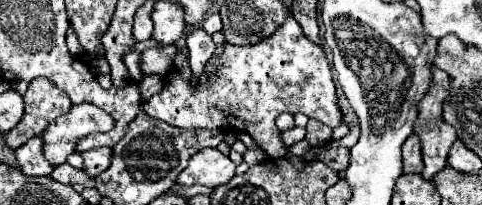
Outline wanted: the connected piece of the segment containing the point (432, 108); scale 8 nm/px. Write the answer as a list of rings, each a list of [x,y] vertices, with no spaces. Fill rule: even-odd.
[[[432,66],[432,84],[430,84],[430,90],[426,92],[426,96],[422,98],[422,102],[418,102],[418,118],[414,124],[414,134],[420,138],[420,144],[422,144],[422,160],[424,160],[422,178],[428,178],[428,180],[432,180],[432,176],[438,174],[446,166],[450,146],[456,142],[454,128],[448,126],[442,118],[442,102],[448,96],[448,90],[450,90],[448,74],[444,74],[440,68]]]

